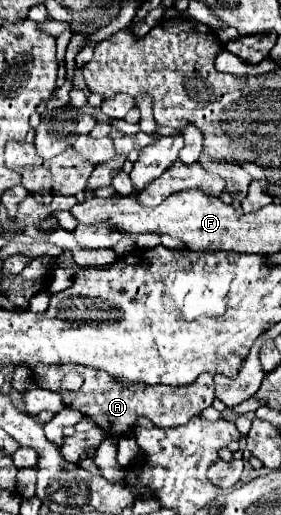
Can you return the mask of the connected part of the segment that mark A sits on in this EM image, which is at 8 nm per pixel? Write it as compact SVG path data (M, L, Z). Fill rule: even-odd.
M37 364L37 366L33 366L33 380L37 382L37 386L61 394L65 406L71 406L71 408L79 410L83 416L89 416L109 438L133 436L133 428L135 428L135 422L139 416L149 418L159 428L181 426L185 422L189 422L193 416L199 416L215 400L213 376L211 374L201 374L193 384L181 386L181 388L149 386L143 382L137 382L133 386L121 386L121 382L115 380L111 374L105 374L105 372L95 370L95 368L87 368L87 366L79 366L79 364L57 364L57 366ZM69 370L77 370L85 376L85 384L77 392L61 390L61 378Z

